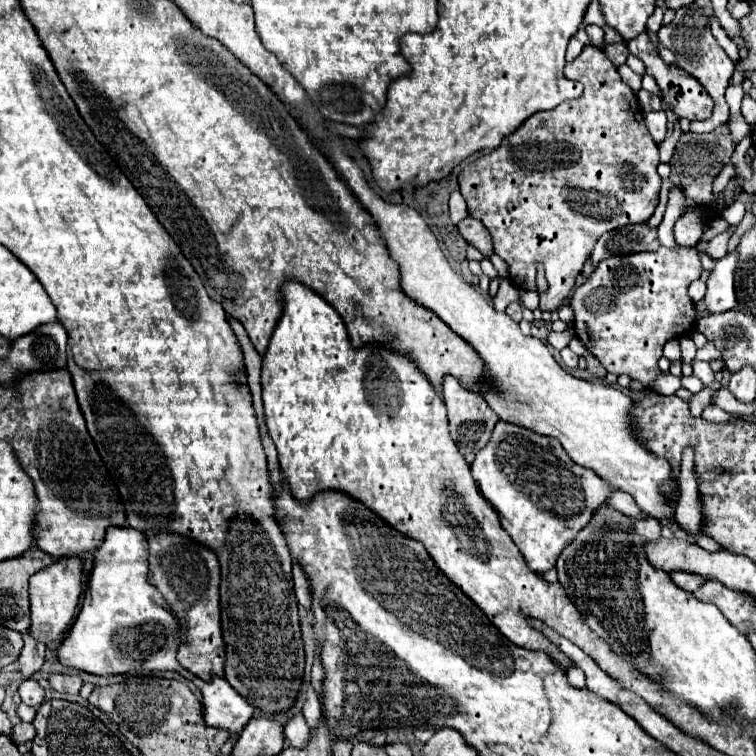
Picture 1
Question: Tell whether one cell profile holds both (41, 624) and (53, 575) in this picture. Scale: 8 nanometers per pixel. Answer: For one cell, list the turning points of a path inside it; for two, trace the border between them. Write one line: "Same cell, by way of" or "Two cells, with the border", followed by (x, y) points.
Same cell, by way of (61, 584)

